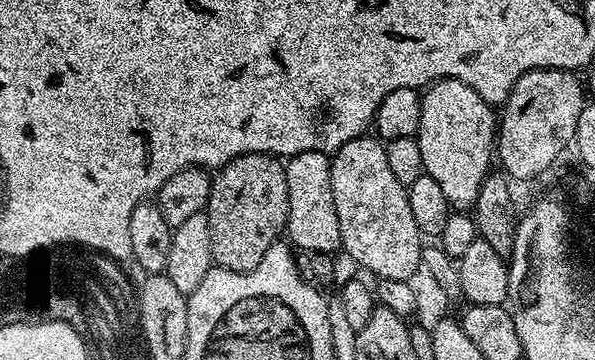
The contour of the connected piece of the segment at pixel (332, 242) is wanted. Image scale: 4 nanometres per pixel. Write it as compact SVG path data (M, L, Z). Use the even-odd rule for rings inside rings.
M302 152L285 164L287 187L287 227L285 236L300 253L328 252L342 249L341 230L337 226L337 206L333 206L331 156L326 152Z

